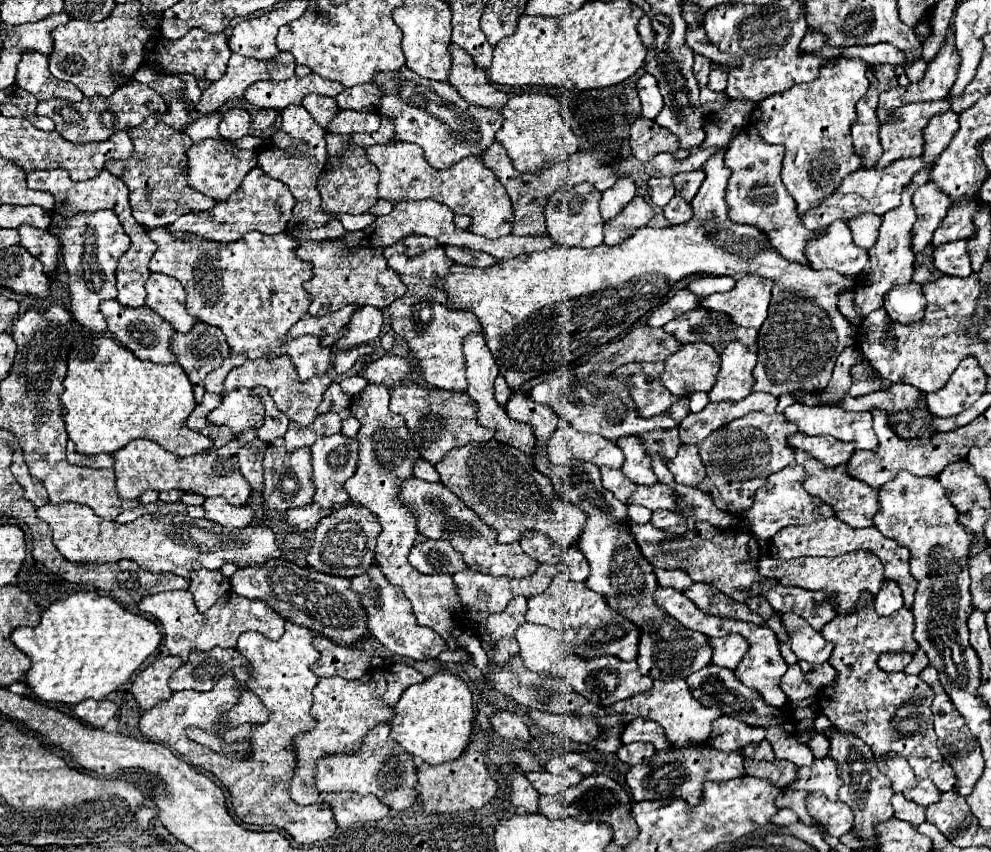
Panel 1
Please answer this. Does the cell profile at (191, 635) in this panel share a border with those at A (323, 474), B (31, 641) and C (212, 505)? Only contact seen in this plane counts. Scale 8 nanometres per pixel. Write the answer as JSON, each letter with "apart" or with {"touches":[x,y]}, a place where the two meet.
{"A":"apart","B":{"touches":[161,632]},"C":"apart"}

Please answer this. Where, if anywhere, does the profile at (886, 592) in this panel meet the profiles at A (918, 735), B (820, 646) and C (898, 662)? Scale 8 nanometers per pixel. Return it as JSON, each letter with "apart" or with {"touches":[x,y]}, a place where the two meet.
{"A":{"touches":[883,615]},"B":"apart","C":"apart"}

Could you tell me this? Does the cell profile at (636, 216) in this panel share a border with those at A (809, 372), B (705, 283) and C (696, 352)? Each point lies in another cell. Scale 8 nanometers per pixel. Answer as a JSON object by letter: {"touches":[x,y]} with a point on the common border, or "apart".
{"A":{"touches":[626,238]},"B":"apart","C":"apart"}

